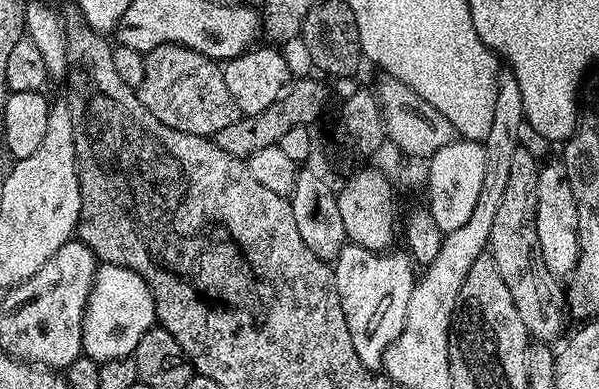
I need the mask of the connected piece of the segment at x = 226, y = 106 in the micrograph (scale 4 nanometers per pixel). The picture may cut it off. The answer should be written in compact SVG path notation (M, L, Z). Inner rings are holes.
M165 43L156 47L151 53L145 54L144 83L136 92L138 98L168 127L176 131L184 131L188 135L200 135L213 138L216 131L224 131L228 123L238 120L240 114L232 95L228 95L228 83L224 83L222 65L212 57L197 53L194 49L179 44Z

